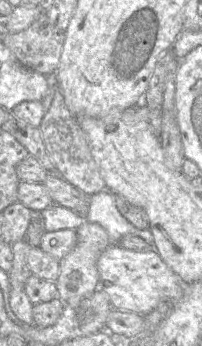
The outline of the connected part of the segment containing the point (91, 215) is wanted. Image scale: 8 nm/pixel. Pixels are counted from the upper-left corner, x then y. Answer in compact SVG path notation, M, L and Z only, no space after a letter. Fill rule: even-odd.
M104 189L89 196L89 209L84 216L85 220L101 225L107 232L111 244L118 244L122 237L131 235L144 239L154 248L154 237L150 229L138 229L123 217L116 207L113 194Z

